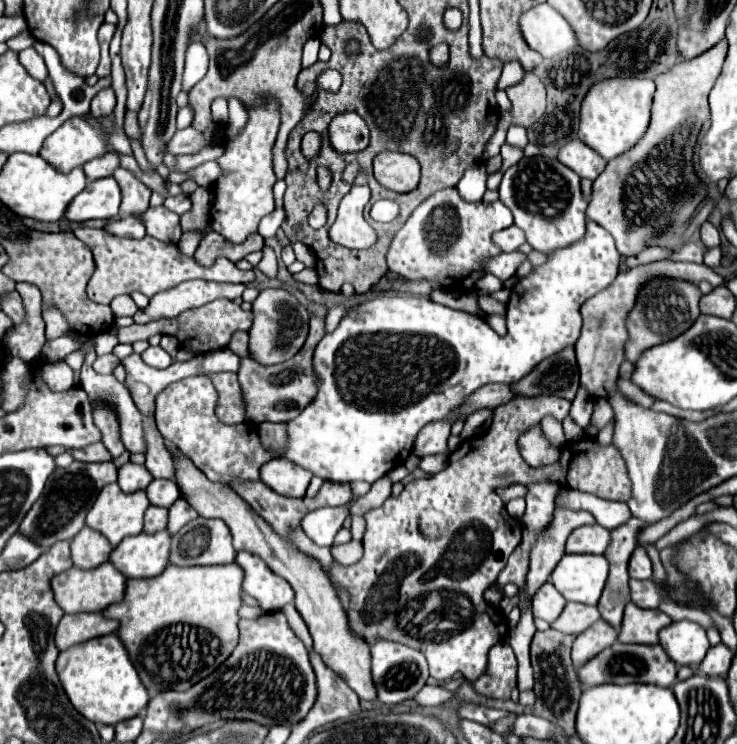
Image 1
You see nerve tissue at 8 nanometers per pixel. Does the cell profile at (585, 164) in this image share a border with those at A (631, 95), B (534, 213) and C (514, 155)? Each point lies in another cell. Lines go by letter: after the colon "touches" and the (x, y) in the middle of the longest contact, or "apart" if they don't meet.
A: touches (592, 148)
B: touches (568, 167)
C: apart

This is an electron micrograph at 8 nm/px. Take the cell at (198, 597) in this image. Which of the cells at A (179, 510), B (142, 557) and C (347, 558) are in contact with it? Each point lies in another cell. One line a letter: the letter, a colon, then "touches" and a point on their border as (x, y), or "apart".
A: apart
B: touches (149, 577)
C: apart

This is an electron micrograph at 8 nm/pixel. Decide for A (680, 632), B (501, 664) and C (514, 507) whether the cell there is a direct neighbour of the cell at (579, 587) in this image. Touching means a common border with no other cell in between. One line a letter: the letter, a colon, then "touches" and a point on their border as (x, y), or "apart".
A: apart
B: apart
C: apart

